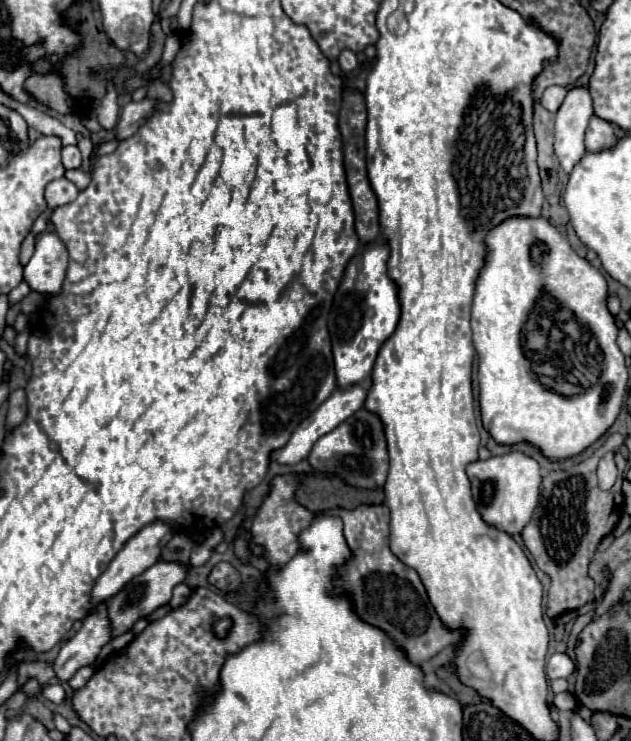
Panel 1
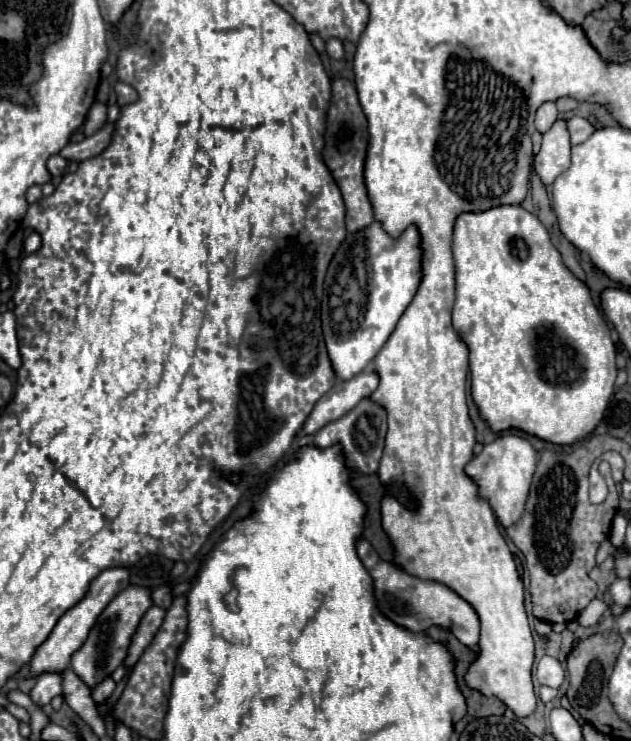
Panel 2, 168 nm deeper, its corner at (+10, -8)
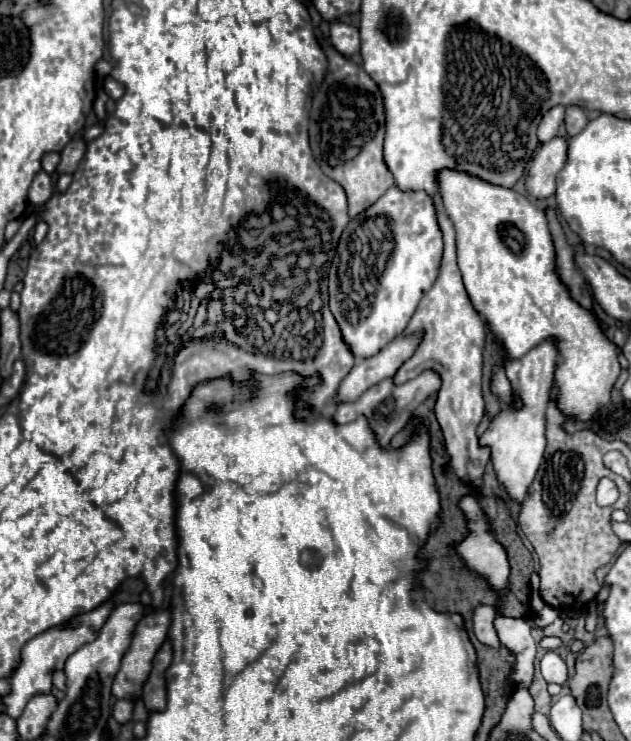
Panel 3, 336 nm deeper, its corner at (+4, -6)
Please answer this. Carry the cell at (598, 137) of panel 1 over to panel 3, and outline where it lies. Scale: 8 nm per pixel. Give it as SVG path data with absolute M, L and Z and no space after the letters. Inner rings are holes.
M568 105L566 107L566 119L564 119L564 127L566 133L572 137L578 131L582 131L582 127L588 123L588 117L584 115L584 111L578 105Z

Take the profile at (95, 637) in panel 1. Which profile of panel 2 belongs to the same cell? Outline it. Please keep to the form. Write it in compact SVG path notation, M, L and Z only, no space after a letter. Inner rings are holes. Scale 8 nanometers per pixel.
M44 673L38 677L34 689L30 691L30 697L34 703L48 705L52 697L62 693L62 673Z

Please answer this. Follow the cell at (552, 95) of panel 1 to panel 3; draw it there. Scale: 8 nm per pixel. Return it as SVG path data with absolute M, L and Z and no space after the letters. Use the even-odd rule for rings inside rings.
M560 105L552 107L542 117L542 121L538 125L538 139L540 139L540 143L546 143L546 141L554 139L558 135L558 129L560 129L562 121L564 121L564 107L560 107Z

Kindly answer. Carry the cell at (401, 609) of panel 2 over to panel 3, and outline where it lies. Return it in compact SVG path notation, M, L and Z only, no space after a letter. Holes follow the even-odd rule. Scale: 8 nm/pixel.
M480 605L474 611L474 635L478 637L480 643L488 647L500 647L498 633L494 629L494 619L496 619L496 609L490 605Z

